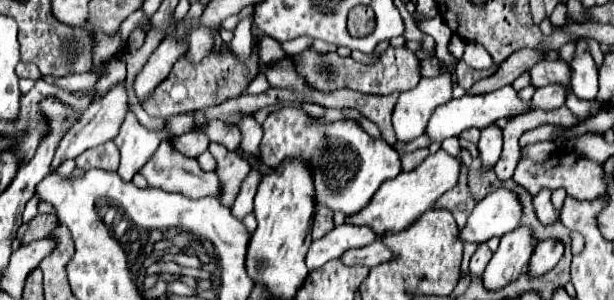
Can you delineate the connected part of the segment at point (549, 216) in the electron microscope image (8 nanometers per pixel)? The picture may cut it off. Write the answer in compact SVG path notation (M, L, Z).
M544 188L533 198L535 214L537 214L537 218L539 218L539 222L541 222L543 226L553 224L553 222L559 220L559 212L555 210L551 202L551 195L552 191Z

